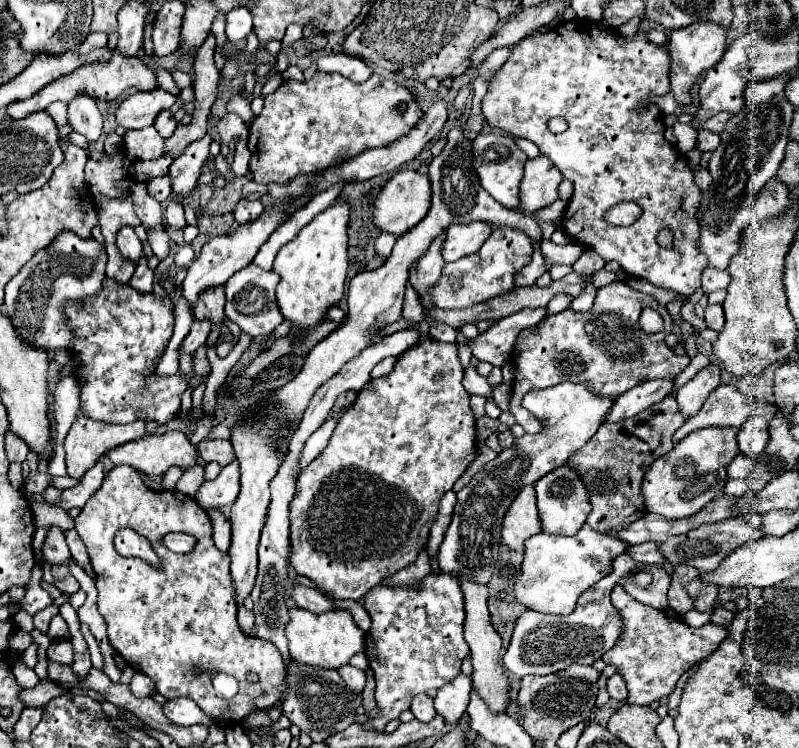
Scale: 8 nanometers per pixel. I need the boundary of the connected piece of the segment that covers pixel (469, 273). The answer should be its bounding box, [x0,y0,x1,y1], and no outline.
[430,228,532,310]

